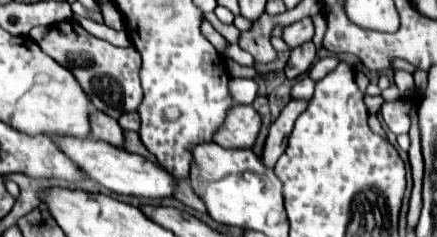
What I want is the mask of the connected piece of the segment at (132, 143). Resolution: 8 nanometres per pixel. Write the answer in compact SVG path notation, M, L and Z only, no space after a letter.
M125 132L125 136L127 136L127 150L129 150L129 152L135 152L135 154L141 154L141 156L147 156L147 160L155 160L155 158L149 156L147 148L143 148L143 144L141 144L137 132Z

